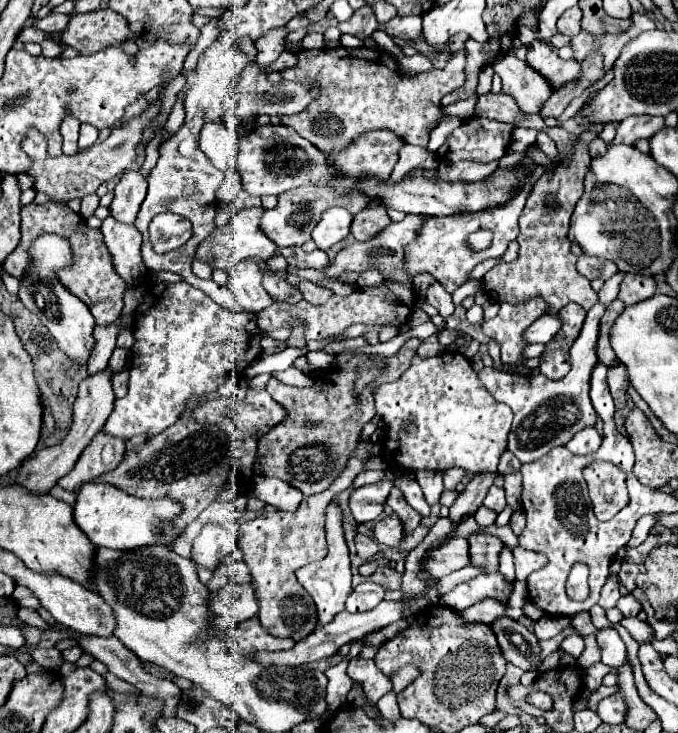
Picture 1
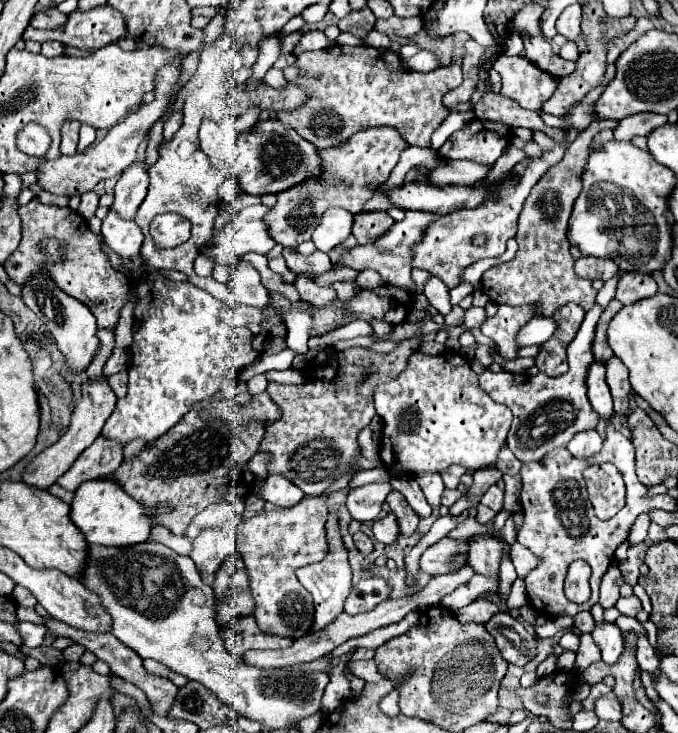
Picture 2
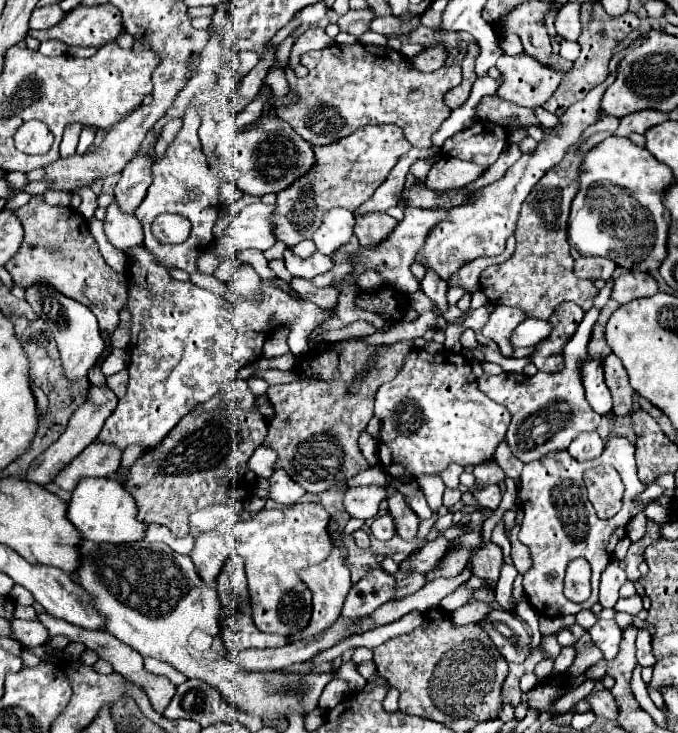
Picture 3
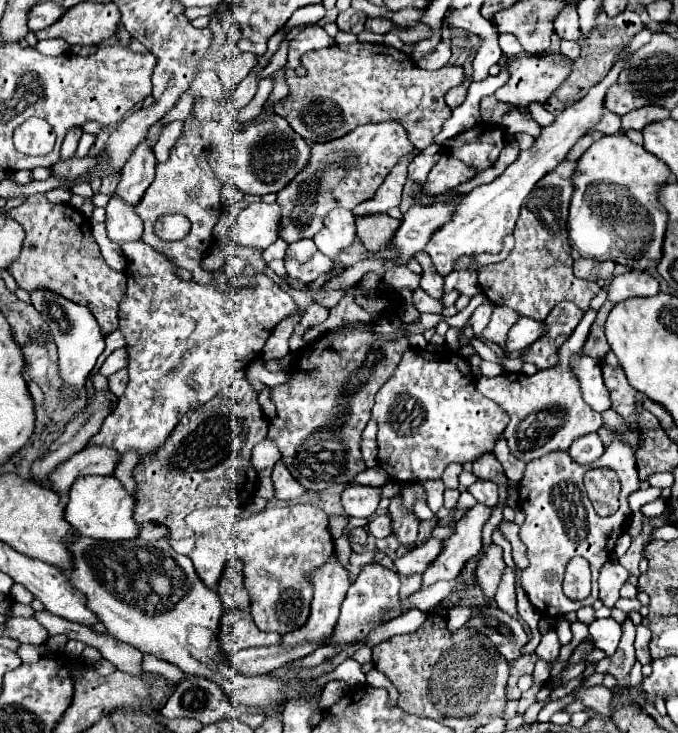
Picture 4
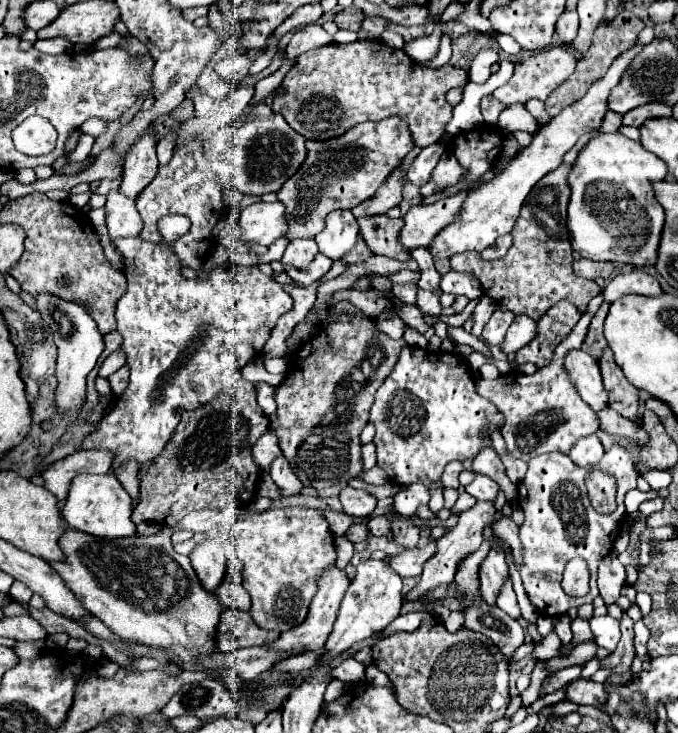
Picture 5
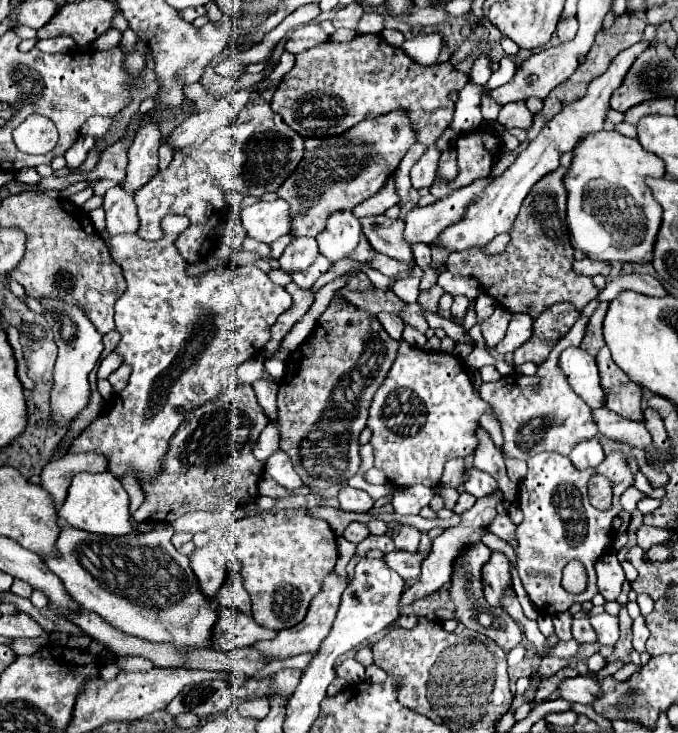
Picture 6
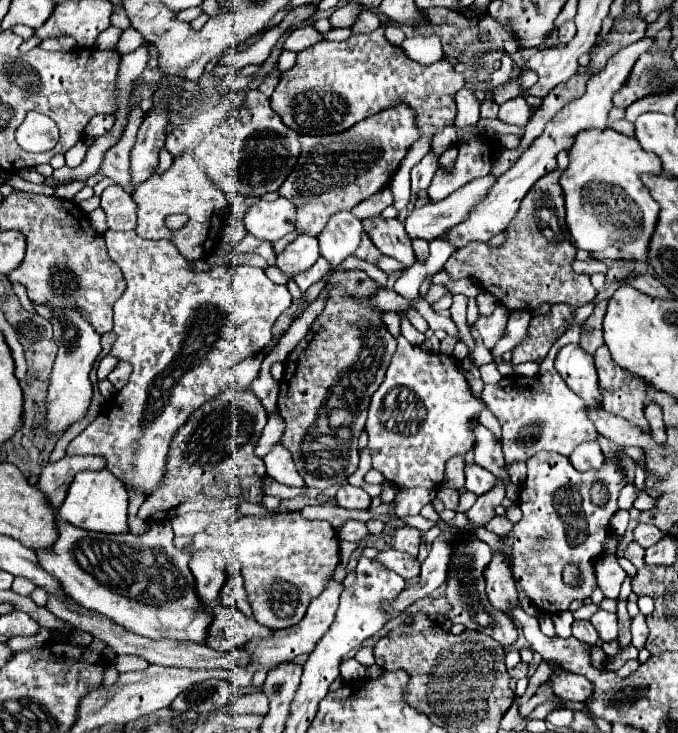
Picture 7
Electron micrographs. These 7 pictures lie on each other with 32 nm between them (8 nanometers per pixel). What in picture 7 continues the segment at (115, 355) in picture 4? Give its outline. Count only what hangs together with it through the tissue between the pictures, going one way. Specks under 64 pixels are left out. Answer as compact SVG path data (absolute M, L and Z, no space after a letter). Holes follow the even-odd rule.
M108 354L106 358L102 358L102 362L100 362L100 366L98 366L98 380L104 380L118 362L120 362L120 360L114 358L114 356L110 356L110 354Z

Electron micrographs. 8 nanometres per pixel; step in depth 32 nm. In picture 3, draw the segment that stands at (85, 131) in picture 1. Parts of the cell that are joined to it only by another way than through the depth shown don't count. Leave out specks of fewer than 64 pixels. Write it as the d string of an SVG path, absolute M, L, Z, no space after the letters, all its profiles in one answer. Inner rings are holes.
M84 126L80 132L80 142L78 142L78 152L86 152L94 142L94 128Z

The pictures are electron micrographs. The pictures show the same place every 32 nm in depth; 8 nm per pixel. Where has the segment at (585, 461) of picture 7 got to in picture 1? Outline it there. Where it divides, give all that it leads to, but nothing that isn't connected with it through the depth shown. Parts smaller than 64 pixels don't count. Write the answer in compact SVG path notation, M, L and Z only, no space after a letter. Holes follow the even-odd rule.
M584 428L582 432L574 434L574 438L566 444L566 448L574 454L590 454L590 452L596 452L600 448L600 442L602 442L602 436L598 434L596 428Z

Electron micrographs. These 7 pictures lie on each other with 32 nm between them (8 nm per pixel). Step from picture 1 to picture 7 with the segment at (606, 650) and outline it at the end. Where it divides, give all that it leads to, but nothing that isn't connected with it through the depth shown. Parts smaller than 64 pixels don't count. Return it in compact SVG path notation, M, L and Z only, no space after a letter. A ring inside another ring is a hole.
M600 610L600 612L596 612L590 618L590 622L596 628L596 632L598 632L602 642L614 642L618 638L618 620L616 620L616 614Z

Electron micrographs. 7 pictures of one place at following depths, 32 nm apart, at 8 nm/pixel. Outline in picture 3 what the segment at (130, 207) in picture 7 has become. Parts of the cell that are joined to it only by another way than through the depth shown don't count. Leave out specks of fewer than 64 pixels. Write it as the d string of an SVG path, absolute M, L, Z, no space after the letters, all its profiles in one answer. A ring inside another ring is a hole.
M116 202L108 206L108 214L104 218L104 234L108 242L128 258L130 250L140 246L144 240L142 226L138 224L136 216L122 216L122 212L118 212Z

